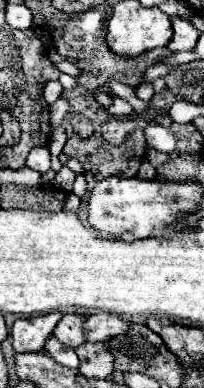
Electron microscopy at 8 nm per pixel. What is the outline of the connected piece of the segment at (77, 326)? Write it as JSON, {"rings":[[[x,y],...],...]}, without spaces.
{"rings":[[[63,315],[63,319],[57,323],[53,335],[67,347],[79,347],[81,343],[85,343],[85,337],[81,333],[83,321],[85,321],[85,317],[81,317],[81,315]]]}

